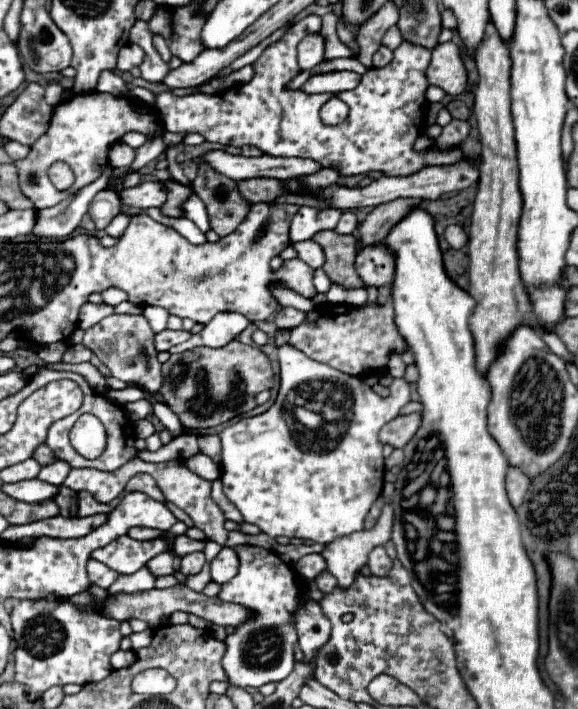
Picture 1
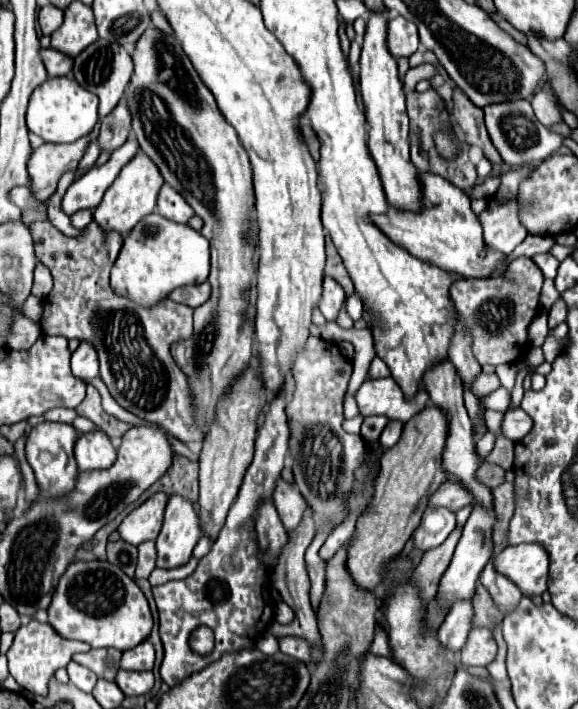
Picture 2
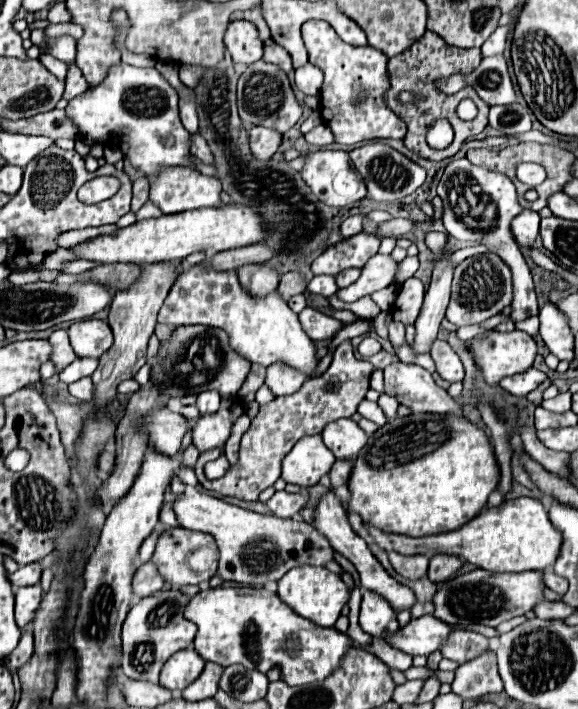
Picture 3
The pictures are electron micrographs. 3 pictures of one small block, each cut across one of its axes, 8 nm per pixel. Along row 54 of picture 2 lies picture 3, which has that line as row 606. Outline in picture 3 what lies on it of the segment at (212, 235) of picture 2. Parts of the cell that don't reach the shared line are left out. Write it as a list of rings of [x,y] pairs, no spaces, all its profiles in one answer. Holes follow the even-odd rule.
[[[168,590],[168,592],[158,592],[150,598],[144,598],[130,608],[122,626],[122,642],[124,642],[122,670],[128,678],[148,680],[156,684],[164,660],[168,660],[168,656],[188,648],[194,642],[198,628],[196,624],[184,618],[184,610],[188,602],[190,598],[180,590]]]

